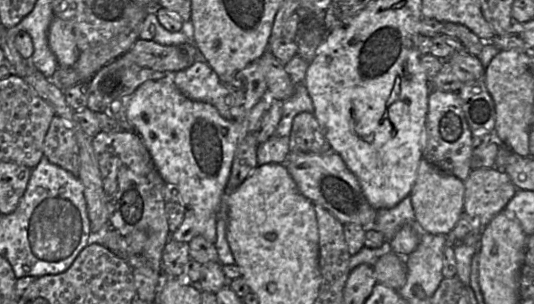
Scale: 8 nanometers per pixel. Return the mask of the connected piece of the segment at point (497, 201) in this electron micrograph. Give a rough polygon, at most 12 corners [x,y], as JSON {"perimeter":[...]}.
{"perimeter":[[496,167],[471,170],[463,214],[483,229],[517,191]]}

